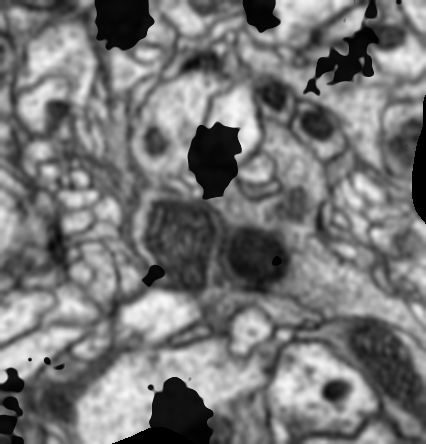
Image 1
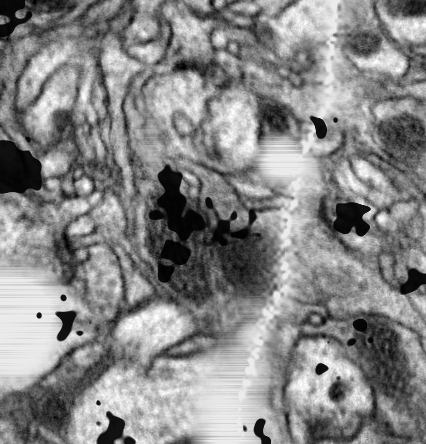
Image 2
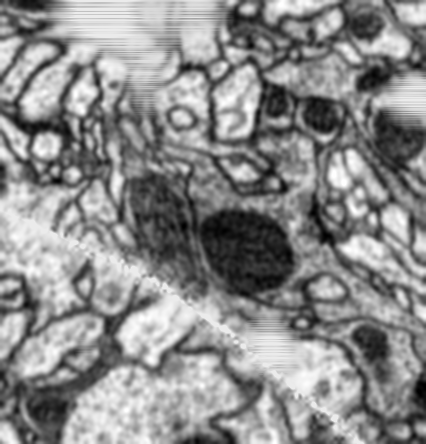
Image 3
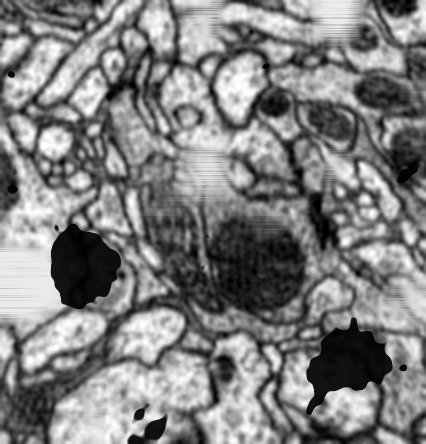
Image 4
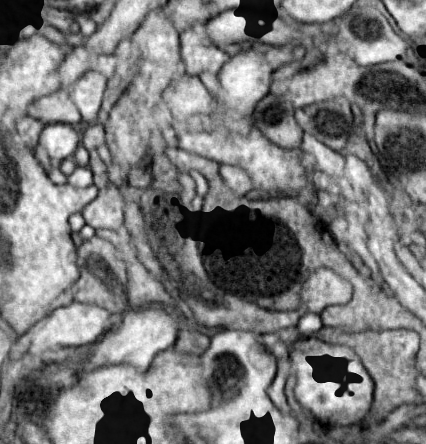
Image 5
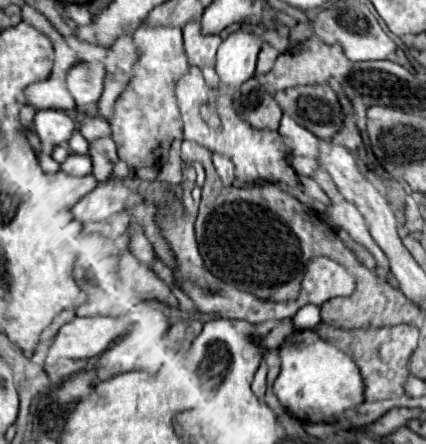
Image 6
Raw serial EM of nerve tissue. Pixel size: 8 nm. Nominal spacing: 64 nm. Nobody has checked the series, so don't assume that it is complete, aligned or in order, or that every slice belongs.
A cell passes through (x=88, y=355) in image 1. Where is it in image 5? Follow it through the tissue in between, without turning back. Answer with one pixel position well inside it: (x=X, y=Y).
(x=53, y=356)

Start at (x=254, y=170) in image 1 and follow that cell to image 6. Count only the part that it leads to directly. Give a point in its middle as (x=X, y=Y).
(x=226, y=171)

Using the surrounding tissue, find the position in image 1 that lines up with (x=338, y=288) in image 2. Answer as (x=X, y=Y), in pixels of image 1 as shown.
(x=334, y=297)

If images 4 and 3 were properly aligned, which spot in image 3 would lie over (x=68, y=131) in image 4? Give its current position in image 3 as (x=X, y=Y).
(x=61, y=130)

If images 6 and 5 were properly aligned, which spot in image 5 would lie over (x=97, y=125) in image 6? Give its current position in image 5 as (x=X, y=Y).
(x=96, y=135)

